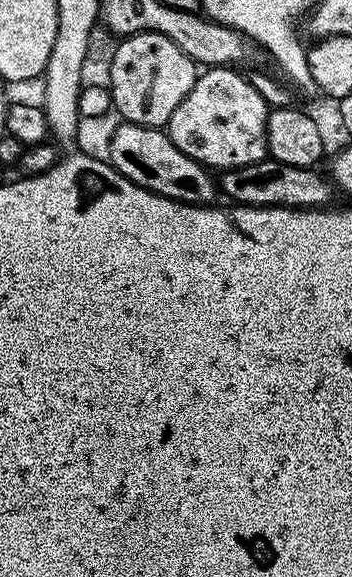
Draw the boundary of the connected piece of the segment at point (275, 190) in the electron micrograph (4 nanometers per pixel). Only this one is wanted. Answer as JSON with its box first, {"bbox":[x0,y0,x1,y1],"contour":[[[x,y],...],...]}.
{"bbox":[218,158,334,208],"contour":[[[265,158],[250,166],[226,168],[219,173],[218,188],[229,196],[229,201],[250,208],[322,208],[333,203],[334,185],[331,179],[316,168],[302,166],[286,166],[286,162],[278,162]]]}

